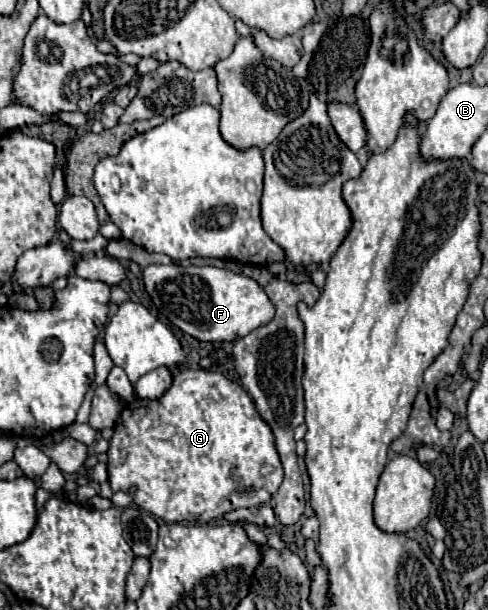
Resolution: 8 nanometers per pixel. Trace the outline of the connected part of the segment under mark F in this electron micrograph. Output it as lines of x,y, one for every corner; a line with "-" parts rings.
146,266
142,272
144,288
152,304
170,324
204,342
232,342
268,324
274,318
274,306
266,292
248,276
214,266

